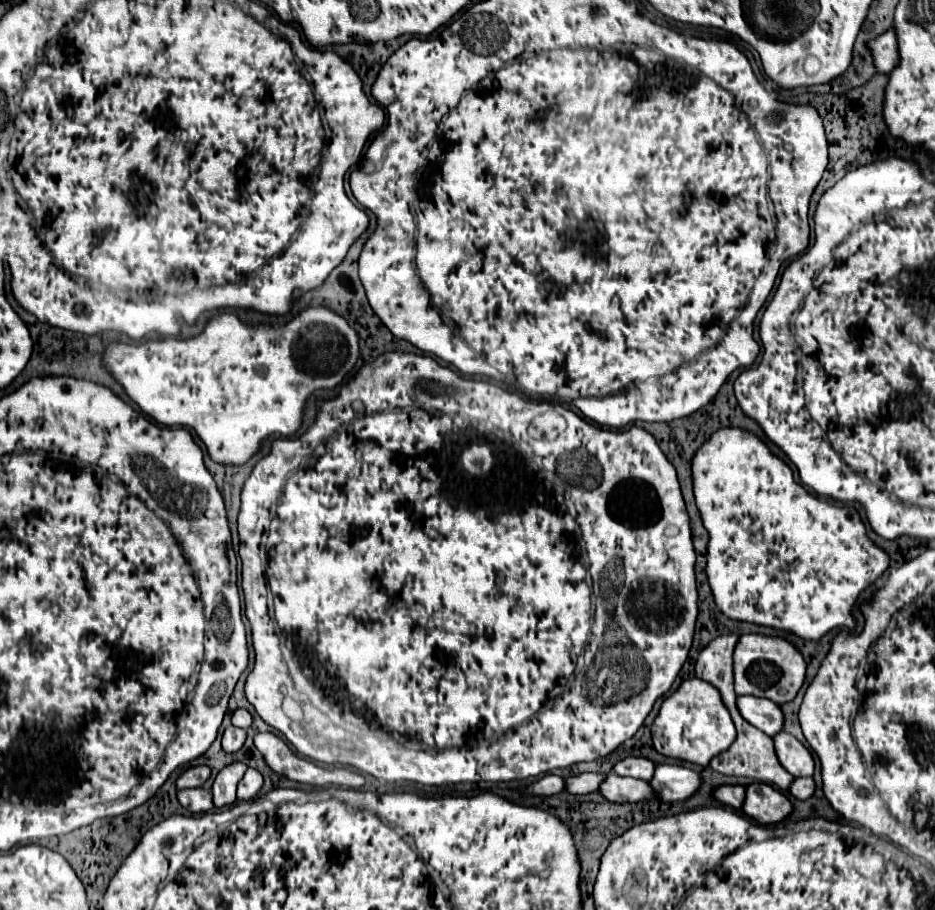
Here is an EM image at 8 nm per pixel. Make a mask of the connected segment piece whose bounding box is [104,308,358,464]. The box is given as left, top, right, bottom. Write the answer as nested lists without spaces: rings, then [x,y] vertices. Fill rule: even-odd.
[[[306,308],[306,310],[302,310],[300,316],[292,318],[286,326],[278,326],[278,328],[272,328],[272,326],[250,328],[250,326],[242,324],[236,316],[222,314],[214,320],[210,320],[208,326],[204,328],[204,332],[200,336],[194,336],[194,338],[148,340],[148,342],[138,344],[138,346],[134,346],[134,344],[110,344],[104,352],[106,368],[124,386],[126,394],[142,408],[142,413],[146,412],[148,416],[152,416],[154,420],[158,420],[164,426],[190,426],[200,436],[200,440],[206,444],[210,458],[214,462],[220,462],[220,464],[244,464],[246,460],[250,460],[250,456],[254,452],[258,452],[260,442],[266,436],[270,436],[270,434],[282,434],[282,436],[294,434],[298,430],[300,422],[302,422],[302,410],[304,410],[306,398],[316,390],[338,386],[342,382],[342,378],[346,376],[346,372],[352,370],[356,360],[358,360],[358,336],[356,336],[356,332],[348,326],[348,322],[342,316],[338,316],[336,312],[332,312],[328,308]]]

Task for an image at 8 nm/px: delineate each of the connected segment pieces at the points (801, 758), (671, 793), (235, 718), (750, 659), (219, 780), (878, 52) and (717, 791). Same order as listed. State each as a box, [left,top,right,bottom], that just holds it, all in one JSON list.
[[774,732,814,776],[648,764,700,802],[232,708,252,730],[734,634,806,704],[212,762,248,808],[870,28,898,74],[712,786,744,808]]

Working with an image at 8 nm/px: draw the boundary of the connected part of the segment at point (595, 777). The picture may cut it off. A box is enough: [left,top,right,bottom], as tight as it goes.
[566,774,604,794]

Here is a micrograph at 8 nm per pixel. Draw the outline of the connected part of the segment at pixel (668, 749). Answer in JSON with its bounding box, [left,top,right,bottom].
[652,678,736,766]

